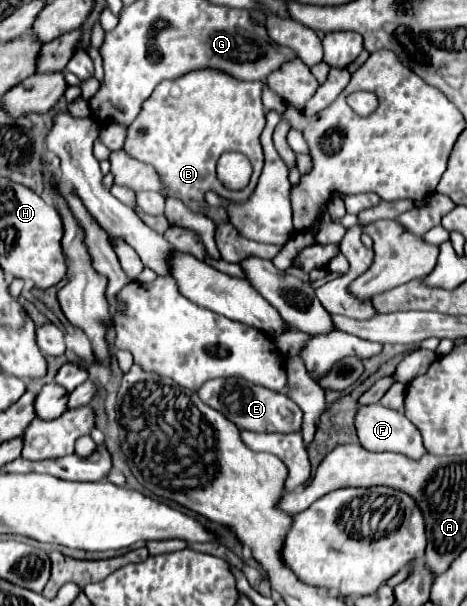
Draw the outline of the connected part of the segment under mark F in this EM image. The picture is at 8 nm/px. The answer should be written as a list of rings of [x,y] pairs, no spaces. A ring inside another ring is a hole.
[[[380,404],[360,406],[354,418],[354,426],[356,426],[360,444],[370,452],[400,452],[410,458],[420,458],[426,452],[418,428],[398,410],[390,410]]]

